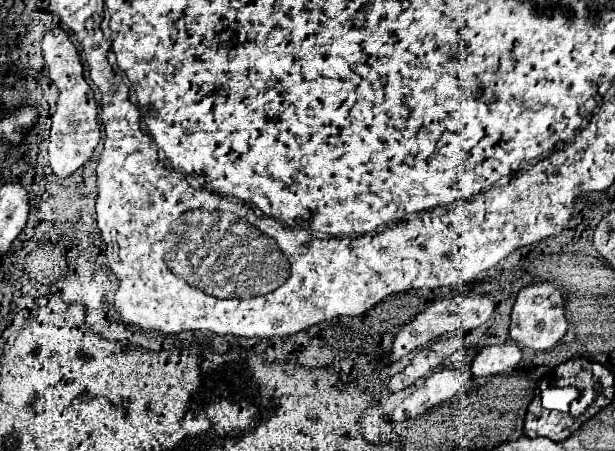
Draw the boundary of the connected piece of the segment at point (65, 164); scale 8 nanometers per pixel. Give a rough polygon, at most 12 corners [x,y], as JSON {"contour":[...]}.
{"contour":[[64,29],[42,39],[60,89],[50,165],[72,175],[100,142],[97,103]]}

